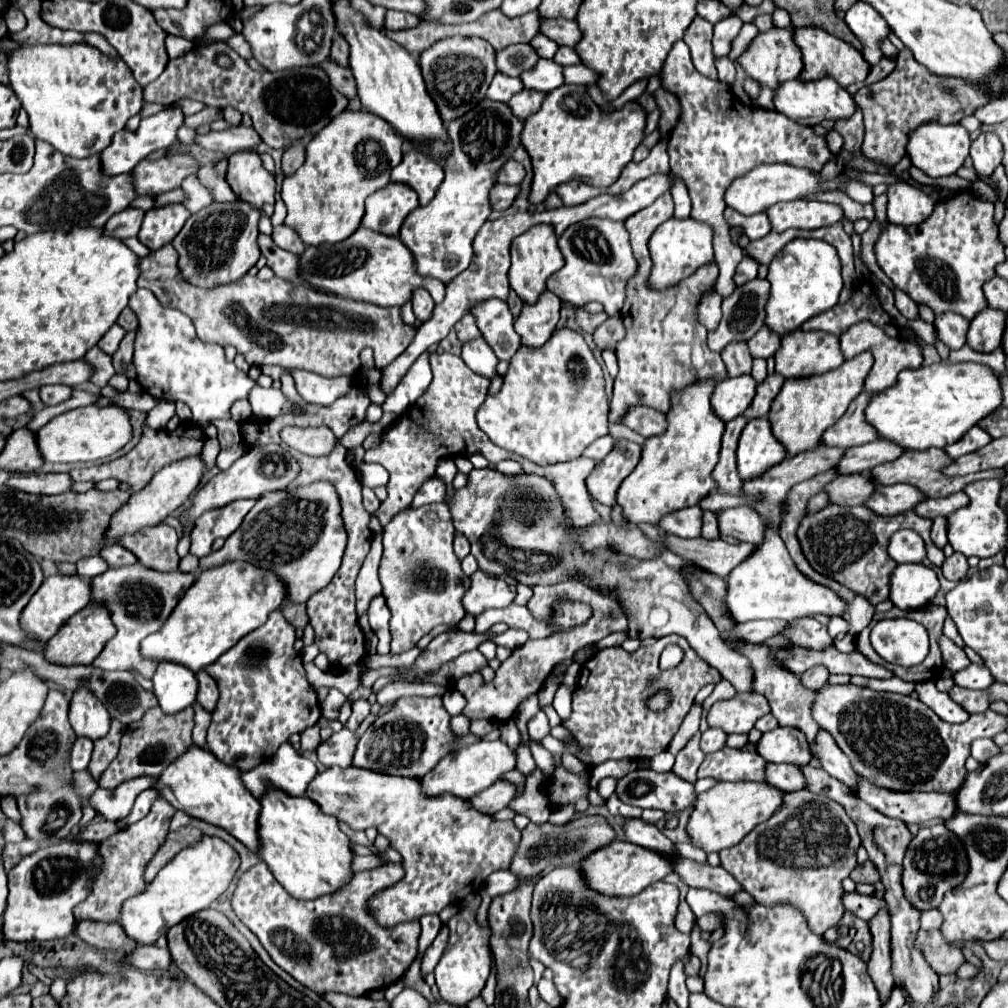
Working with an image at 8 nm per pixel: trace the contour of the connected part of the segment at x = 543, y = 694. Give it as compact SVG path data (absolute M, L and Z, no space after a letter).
M554 668L550 676L545 681L543 688L538 693L539 707L541 710L543 710L544 707L552 703L558 687L559 684L556 681L555 668Z

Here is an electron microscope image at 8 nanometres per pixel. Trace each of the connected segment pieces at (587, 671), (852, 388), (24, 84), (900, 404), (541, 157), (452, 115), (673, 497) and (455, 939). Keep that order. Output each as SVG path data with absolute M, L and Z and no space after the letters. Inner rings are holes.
M663 637L649 647L639 647L635 653L627 653L621 647L609 647L595 653L581 665L581 685L577 685L573 693L573 713L569 719L561 721L561 725L573 735L581 749L577 757L587 767L595 767L607 759L651 759L667 749L689 713L697 691L719 681L721 673L697 657L683 637ZM671 643L685 651L685 663L679 663L669 671L661 671L659 655ZM651 677L655 677L653 683L649 683ZM657 691L669 693L669 705L663 711L653 711L647 707L647 699Z
M863 351L839 365L839 369L831 369L823 375L785 379L785 385L775 397L771 413L767 417L771 421L773 435L785 445L787 457L819 447L819 433L823 433L827 425L833 425L847 411L849 403L863 391L863 381L869 375L871 367L873 355L869 351Z
M33 45L17 49L9 55L9 79L11 89L21 101L23 109L29 115L29 127L33 135L41 141L51 143L59 153L75 159L85 159L89 155L101 153L113 139L117 131L121 131L127 121L137 115L143 107L143 89L135 81L131 69L123 65L123 61L115 61L95 47L89 45Z
M937 363L911 371L901 371L897 383L873 393L865 407L865 421L881 439L893 441L905 451L947 447L983 417L1001 407L1001 385L997 375L985 365Z
M561 85L547 93L541 109L525 119L521 131L521 145L533 165L529 203L543 203L557 185L571 179L603 189L613 185L621 169L633 159L635 147L643 141L643 129L645 111L635 101L611 115L603 115L595 101L587 95L585 85Z
M447 37L431 45L431 49L423 51L419 57L421 73L425 79L427 93L435 101L439 115L445 123L463 117L471 111L479 101L483 101L485 91L491 79L497 73L495 67L495 49L477 37Z
M701 381L673 393L673 409L667 413L667 433L645 441L639 465L617 489L615 503L621 507L627 523L659 525L665 515L699 505L703 497L719 489L711 473L719 461L725 423L711 409L709 399L713 389L713 381Z
M478 893L469 894L465 898L465 907L449 919L449 923L447 923L449 943L447 943L447 949L445 949L439 965L435 967L435 981L439 987L441 999L455 1007L463 1007L471 999L479 997L479 993L483 991L483 987L489 979L489 973L491 973L491 949L489 949L491 927L477 923L477 909L479 909L481 901Z

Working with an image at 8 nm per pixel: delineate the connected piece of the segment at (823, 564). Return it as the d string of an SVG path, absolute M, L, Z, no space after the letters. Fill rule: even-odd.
M827 505L821 511L807 515L797 529L797 539L801 543L801 551L811 567L835 579L837 583L851 589L855 595L863 595L871 605L877 605L889 597L889 575L897 567L891 557L887 557L887 541L891 533L899 529L913 529L917 531L923 541L927 543L927 557L933 565L941 567L945 555L943 551L931 545L931 521L915 517L915 511L907 511L895 517L879 517L863 507L839 507Z

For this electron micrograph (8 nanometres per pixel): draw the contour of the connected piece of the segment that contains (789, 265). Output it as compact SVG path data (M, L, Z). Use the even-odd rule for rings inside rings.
M793 239L787 243L771 261L767 281L771 289L765 305L765 325L777 335L787 335L799 329L807 319L835 307L843 289L841 265L835 249L817 239Z

